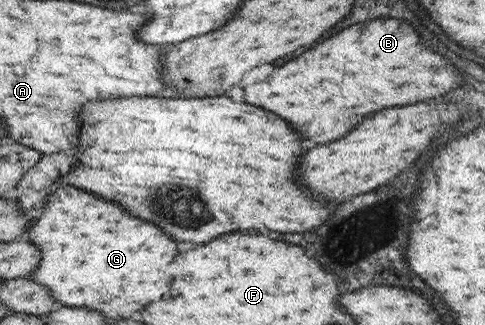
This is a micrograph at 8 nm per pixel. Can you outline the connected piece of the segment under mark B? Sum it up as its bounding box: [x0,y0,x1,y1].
[244,18,464,142]

